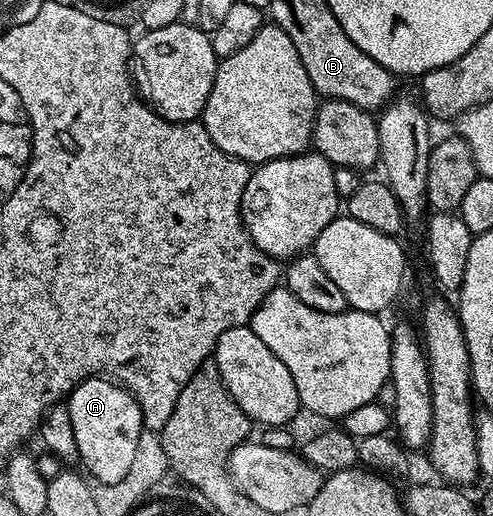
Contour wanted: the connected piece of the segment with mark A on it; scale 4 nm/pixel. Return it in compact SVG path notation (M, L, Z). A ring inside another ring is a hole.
M95 376L75 386L68 405L72 432L76 432L78 456L81 465L86 465L85 473L95 483L117 485L127 475L135 458L136 444L144 431L140 404L126 387L105 376Z

